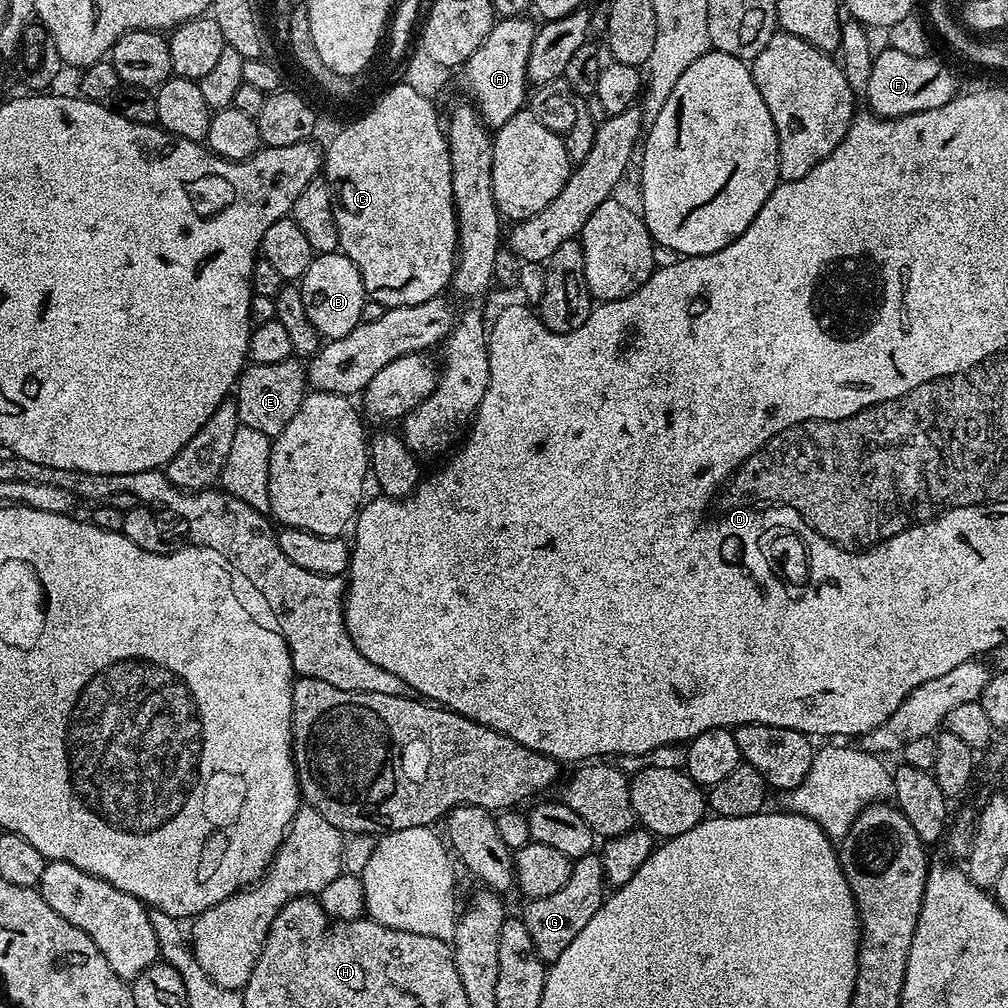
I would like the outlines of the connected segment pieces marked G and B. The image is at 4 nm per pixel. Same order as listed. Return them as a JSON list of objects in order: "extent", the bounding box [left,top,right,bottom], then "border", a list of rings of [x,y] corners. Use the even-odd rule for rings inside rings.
[{"extent":[522,854,606,965],"border":[[[589,854],[573,863],[570,878],[562,890],[554,890],[554,894],[537,896],[527,901],[522,919],[526,930],[530,930],[530,938],[534,938],[534,946],[545,965],[552,965],[558,954],[562,954],[562,950],[566,950],[566,946],[578,938],[578,930],[583,930],[586,922],[598,914],[606,899],[604,888],[606,889],[606,877],[603,859],[599,855]]]},{"extent":[298,250,366,341],"border":[[[337,250],[313,255],[306,274],[298,281],[298,287],[306,316],[318,336],[325,341],[342,338],[361,324],[362,306],[366,299],[362,274],[358,274],[358,266],[354,266],[354,262],[350,262],[343,252]]]}]

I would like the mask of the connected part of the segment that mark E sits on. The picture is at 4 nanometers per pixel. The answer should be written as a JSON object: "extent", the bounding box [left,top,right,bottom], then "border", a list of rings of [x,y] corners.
{"extent":[234,358,306,438],"border":[[[289,358],[282,362],[269,364],[249,363],[241,371],[240,379],[236,382],[234,399],[236,402],[236,415],[239,423],[253,430],[258,430],[269,438],[275,438],[282,430],[286,430],[286,422],[298,414],[306,395],[306,368],[299,359]]]}

